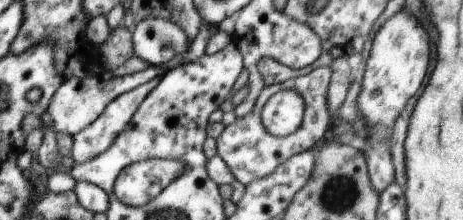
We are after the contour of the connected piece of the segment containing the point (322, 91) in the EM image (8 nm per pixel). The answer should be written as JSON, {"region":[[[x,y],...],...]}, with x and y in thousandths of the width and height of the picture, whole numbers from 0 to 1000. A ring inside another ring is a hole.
{"region":[[[719,300],[683,305],[654,345],[620,359],[607,377],[572,391],[557,432],[540,509],[510,532],[505,555],[486,573],[464,627],[469,705],[488,741],[501,800],[531,845],[546,818],[579,800],[605,741],[618,736],[631,705],[657,686],[676,686],[706,627],[719,555],[713,545],[704,482],[706,391]],[[635,409],[654,455],[657,500],[650,568],[631,609],[594,623],[566,573],[562,505],[570,468],[596,418]]]}

